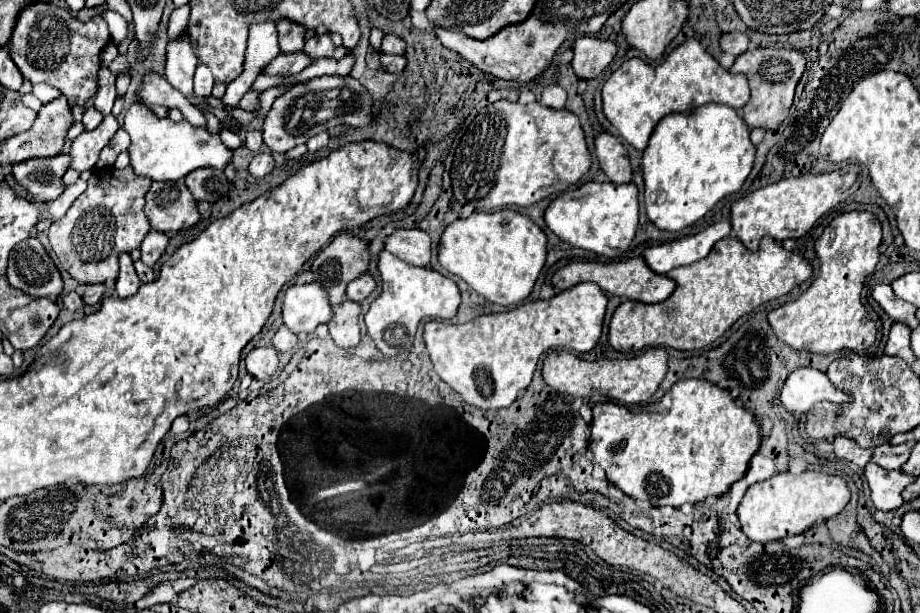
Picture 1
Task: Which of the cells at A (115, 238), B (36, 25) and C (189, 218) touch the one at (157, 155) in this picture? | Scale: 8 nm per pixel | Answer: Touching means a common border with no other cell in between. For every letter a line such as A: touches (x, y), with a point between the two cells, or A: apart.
A: touches (139, 174)
B: apart
C: touches (167, 180)

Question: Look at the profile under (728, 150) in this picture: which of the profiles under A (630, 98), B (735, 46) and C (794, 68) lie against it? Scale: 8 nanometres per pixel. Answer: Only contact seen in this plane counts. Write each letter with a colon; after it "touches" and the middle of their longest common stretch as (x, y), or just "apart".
A: touches (686, 111)
B: apart
C: touches (744, 120)

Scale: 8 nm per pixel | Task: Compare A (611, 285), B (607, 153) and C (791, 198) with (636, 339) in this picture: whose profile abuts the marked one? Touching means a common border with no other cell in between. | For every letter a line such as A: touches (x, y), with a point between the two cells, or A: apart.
A: touches (655, 302)
B: apart
C: touches (759, 242)

